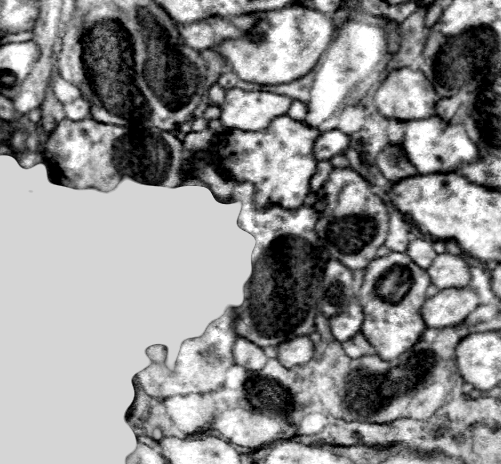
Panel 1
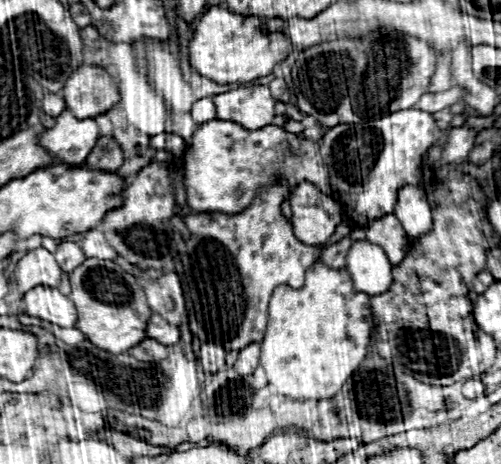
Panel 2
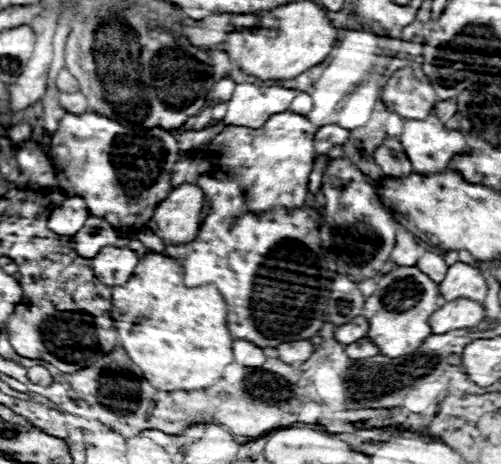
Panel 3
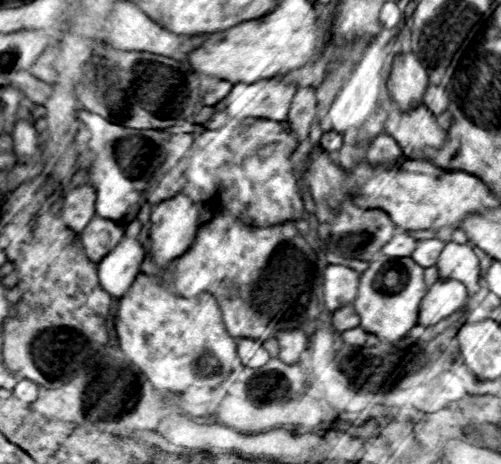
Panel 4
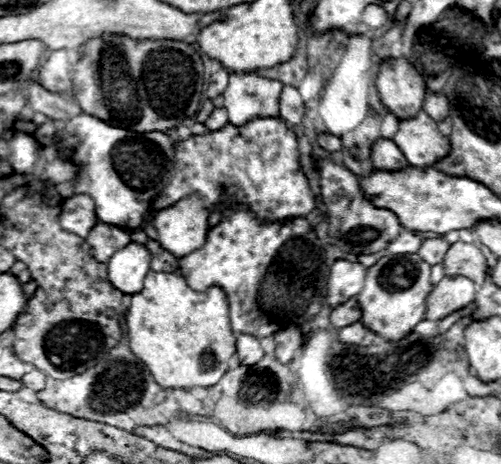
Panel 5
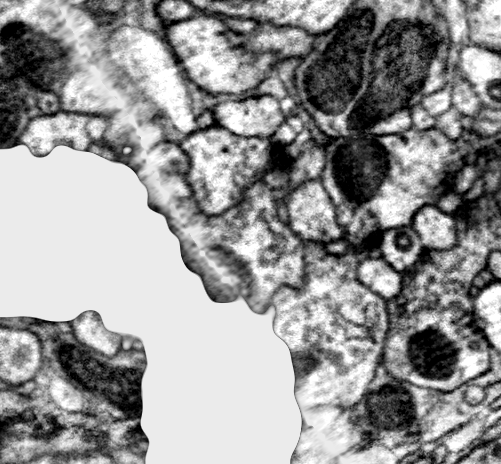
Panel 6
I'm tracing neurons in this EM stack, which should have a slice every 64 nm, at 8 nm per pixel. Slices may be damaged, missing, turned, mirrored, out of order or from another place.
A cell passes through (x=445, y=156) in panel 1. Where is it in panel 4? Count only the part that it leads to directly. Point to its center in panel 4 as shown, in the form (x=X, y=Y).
(x=414, y=131)

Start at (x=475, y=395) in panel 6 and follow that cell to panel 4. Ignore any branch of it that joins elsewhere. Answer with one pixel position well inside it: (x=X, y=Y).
(x=27, y=391)

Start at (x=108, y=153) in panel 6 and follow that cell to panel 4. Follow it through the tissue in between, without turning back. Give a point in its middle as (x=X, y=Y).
(x=383, y=148)

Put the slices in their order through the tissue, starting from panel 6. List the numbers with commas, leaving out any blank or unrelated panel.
6, 1, 3, 2, 5, 4

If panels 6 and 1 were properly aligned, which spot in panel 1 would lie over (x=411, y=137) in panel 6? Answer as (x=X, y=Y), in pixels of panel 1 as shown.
(x=93, y=130)

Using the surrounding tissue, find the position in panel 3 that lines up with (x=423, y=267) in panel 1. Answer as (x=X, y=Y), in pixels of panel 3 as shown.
(x=434, y=281)

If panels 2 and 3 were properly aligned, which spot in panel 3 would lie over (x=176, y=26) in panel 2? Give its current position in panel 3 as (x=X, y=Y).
(x=341, y=15)

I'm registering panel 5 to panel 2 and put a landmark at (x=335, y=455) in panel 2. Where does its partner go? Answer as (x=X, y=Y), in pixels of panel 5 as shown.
(x=156, y=448)

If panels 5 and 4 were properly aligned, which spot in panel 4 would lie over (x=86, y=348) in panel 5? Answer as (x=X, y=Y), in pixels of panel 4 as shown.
(x=76, y=355)

